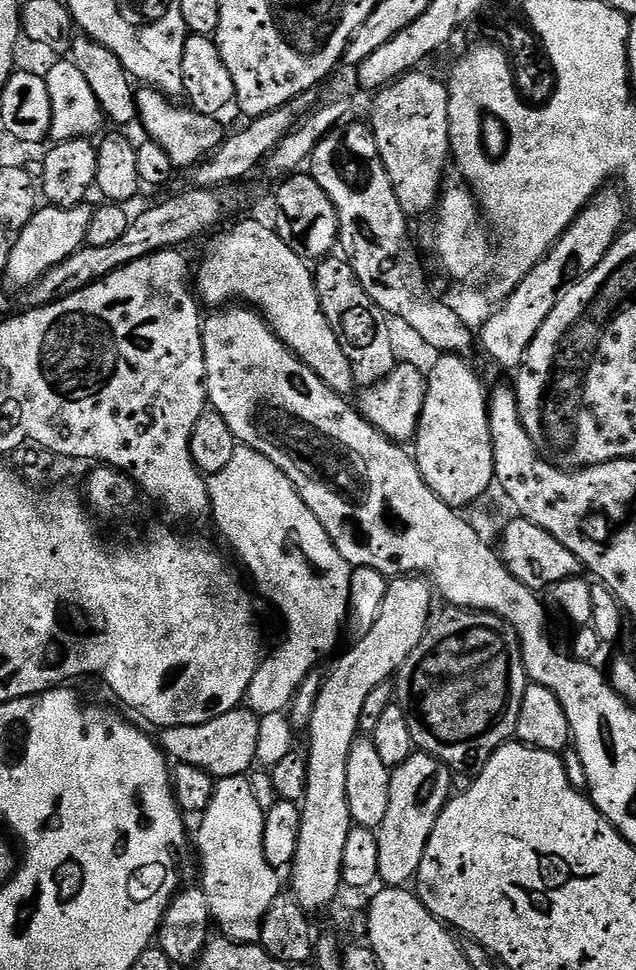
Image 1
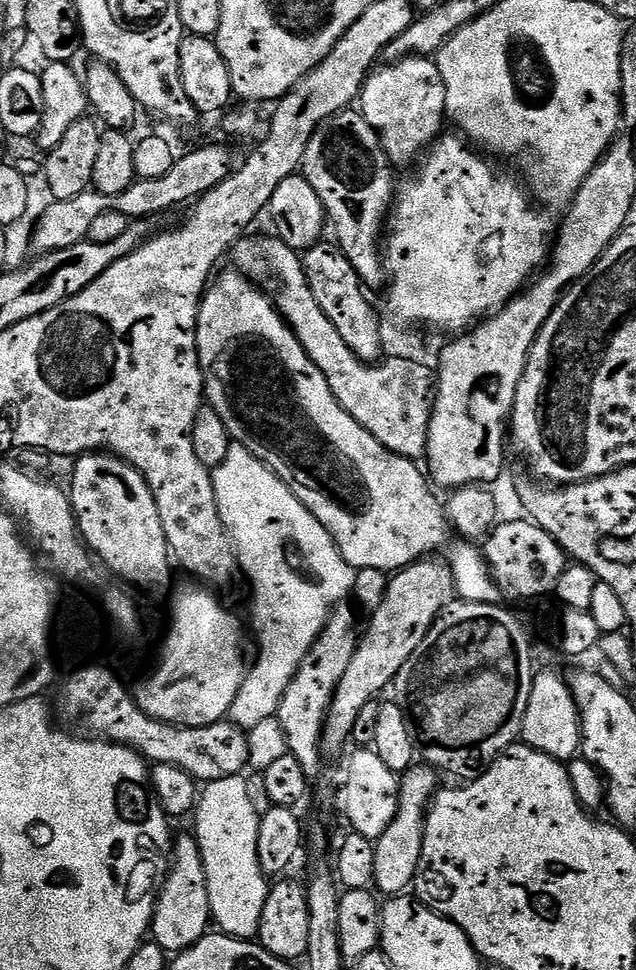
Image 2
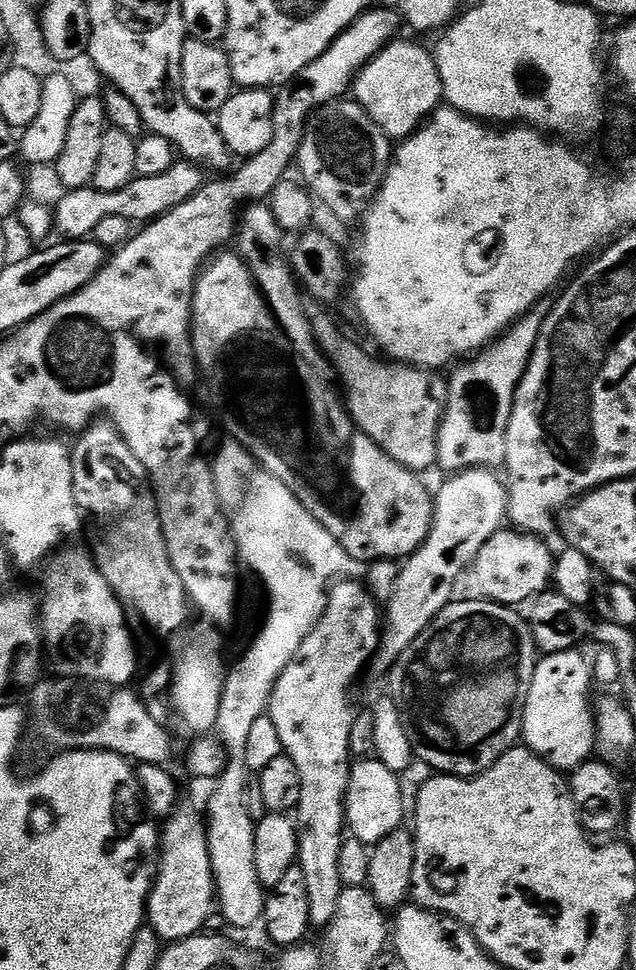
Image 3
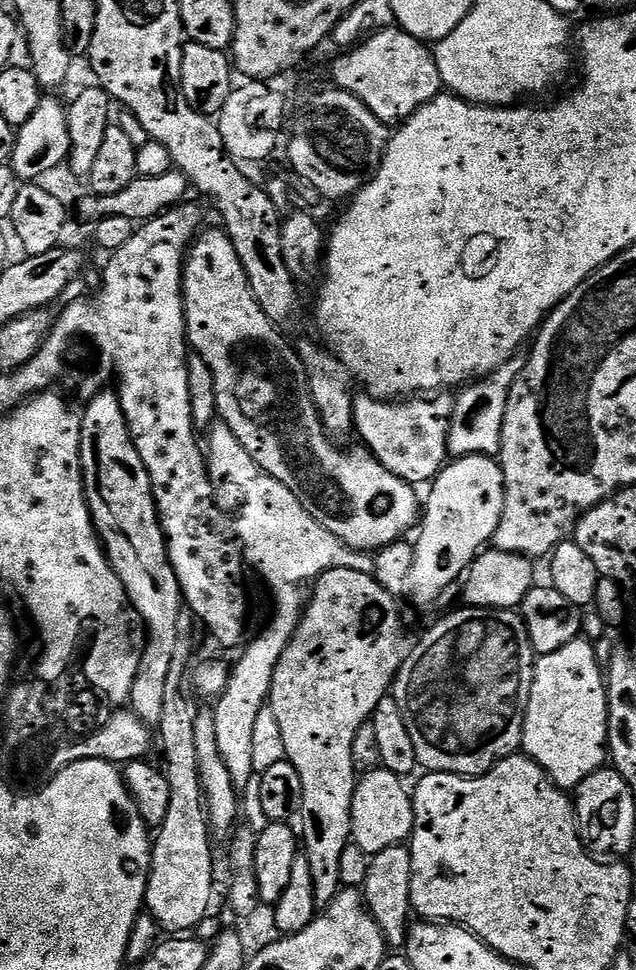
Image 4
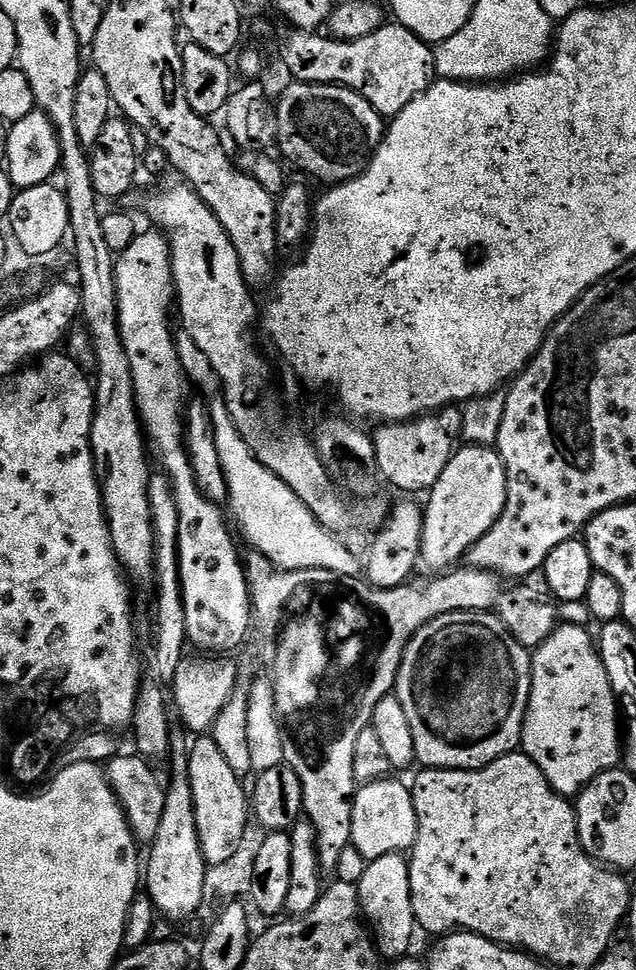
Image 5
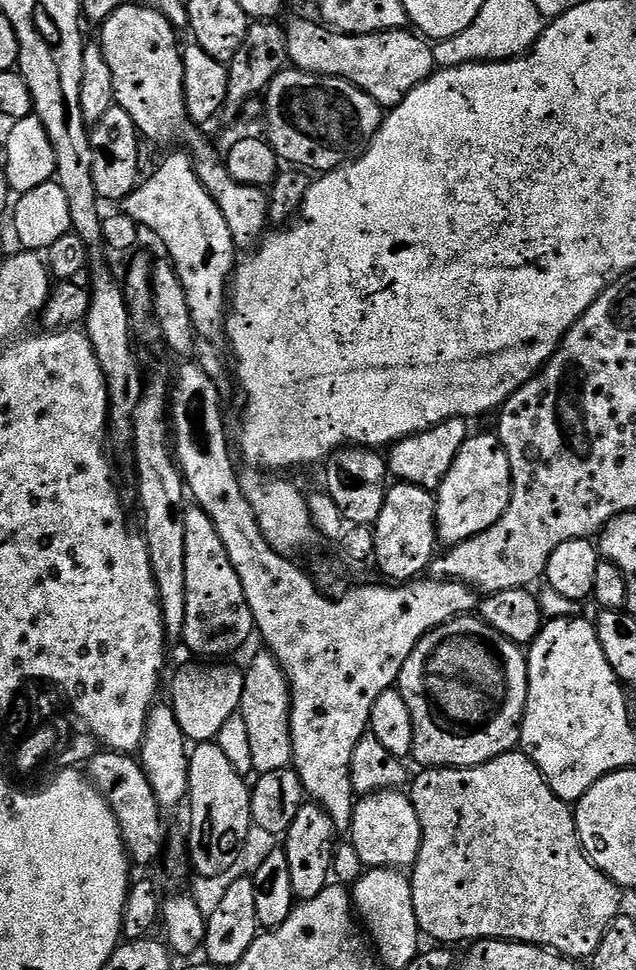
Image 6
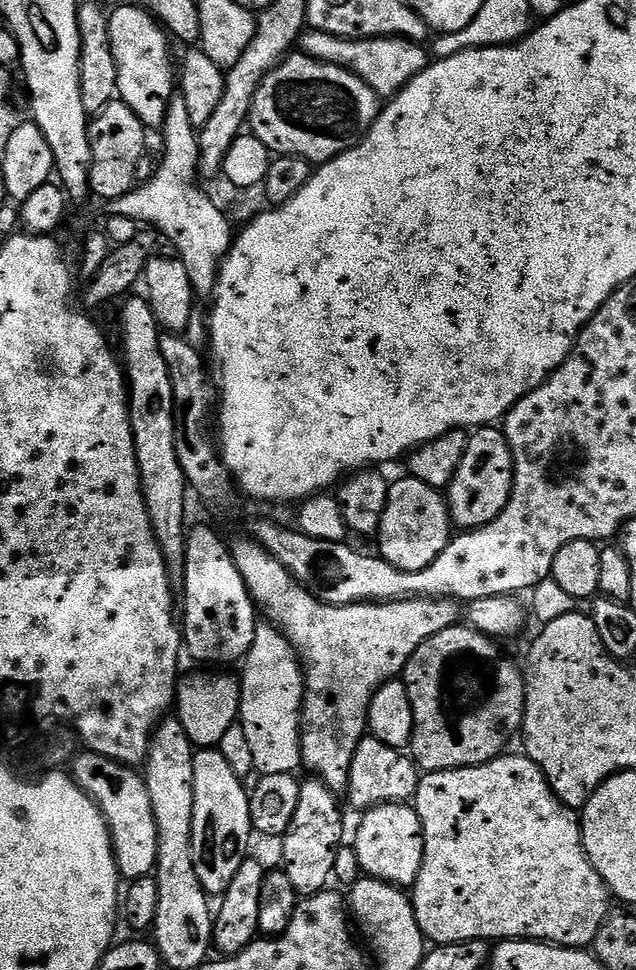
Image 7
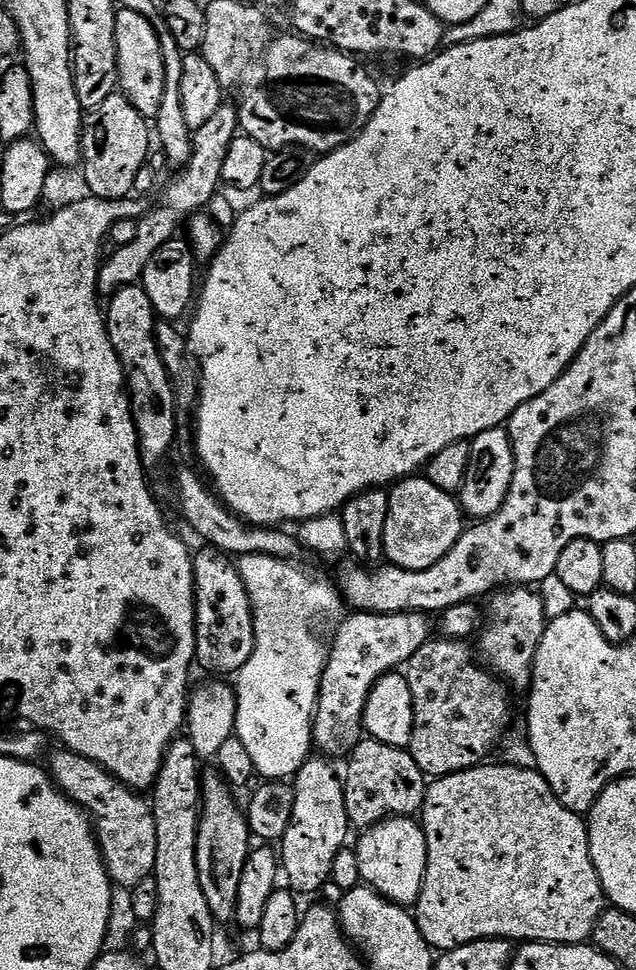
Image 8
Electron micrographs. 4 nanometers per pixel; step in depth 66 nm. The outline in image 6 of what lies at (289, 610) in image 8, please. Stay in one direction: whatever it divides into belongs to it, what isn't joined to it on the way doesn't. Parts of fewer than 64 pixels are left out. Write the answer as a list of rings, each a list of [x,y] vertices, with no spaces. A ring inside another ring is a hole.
[[[261,650],[252,660],[252,665],[244,672],[244,689],[238,713],[246,722],[246,734],[250,734],[250,755],[254,757],[254,768],[261,773],[270,770],[282,770],[292,762],[292,739],[290,738],[290,710],[292,709],[292,693],[288,690],[288,680],[280,663],[267,650]]]

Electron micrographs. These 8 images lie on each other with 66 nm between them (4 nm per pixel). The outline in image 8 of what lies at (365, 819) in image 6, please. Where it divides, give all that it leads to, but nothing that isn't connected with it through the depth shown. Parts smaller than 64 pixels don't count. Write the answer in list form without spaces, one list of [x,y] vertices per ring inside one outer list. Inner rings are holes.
[[[393,816],[391,820],[383,820],[373,828],[363,829],[359,835],[360,841],[354,844],[354,851],[358,858],[361,881],[390,902],[405,906],[415,905],[424,885],[428,861],[423,827],[415,819]]]

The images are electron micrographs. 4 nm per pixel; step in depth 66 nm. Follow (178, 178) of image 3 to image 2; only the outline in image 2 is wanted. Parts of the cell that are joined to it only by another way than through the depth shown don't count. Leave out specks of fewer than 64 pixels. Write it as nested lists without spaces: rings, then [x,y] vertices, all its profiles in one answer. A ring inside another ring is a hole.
[[[208,144],[205,148],[196,148],[193,152],[186,153],[185,156],[177,155],[173,168],[164,177],[137,179],[136,183],[117,196],[104,196],[101,192],[89,190],[78,194],[78,198],[54,200],[50,208],[35,221],[32,244],[40,254],[83,244],[88,240],[88,231],[98,219],[98,214],[106,211],[126,214],[129,218],[156,218],[159,212],[168,212],[179,204],[187,205],[199,200],[207,192],[214,190],[214,186],[218,186],[218,182],[225,180],[233,170],[231,150],[220,144]]]

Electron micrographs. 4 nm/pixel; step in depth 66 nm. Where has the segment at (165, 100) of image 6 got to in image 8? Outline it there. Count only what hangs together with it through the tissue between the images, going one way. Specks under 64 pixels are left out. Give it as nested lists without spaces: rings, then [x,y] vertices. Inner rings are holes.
[[[120,8],[116,13],[116,53],[118,54],[119,91],[145,118],[154,118],[162,106],[164,63],[158,34],[142,14]]]

